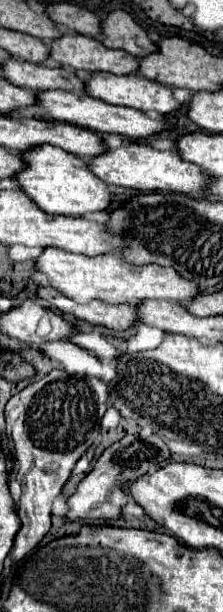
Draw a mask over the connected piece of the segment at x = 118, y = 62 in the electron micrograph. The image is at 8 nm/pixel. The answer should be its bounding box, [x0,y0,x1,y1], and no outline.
[51,34,139,74]

